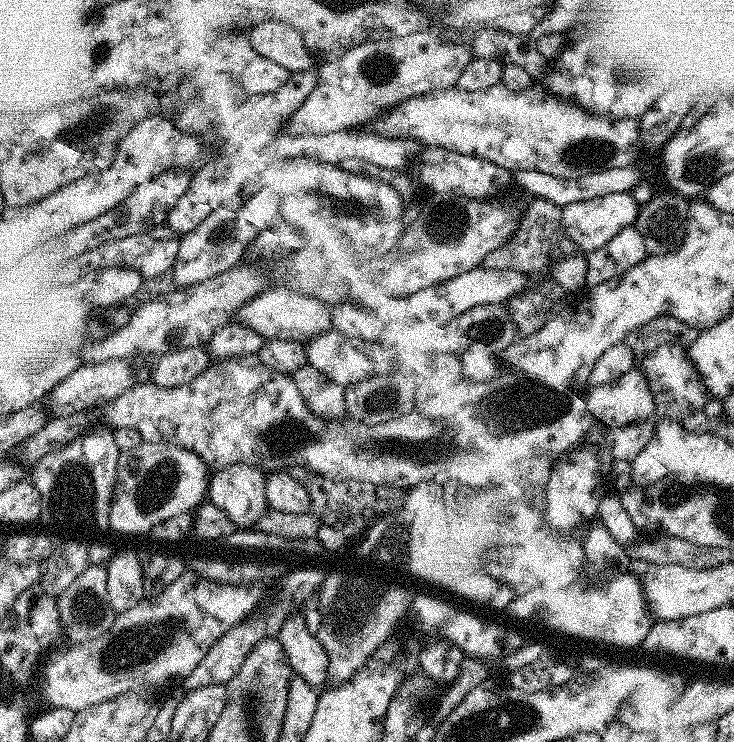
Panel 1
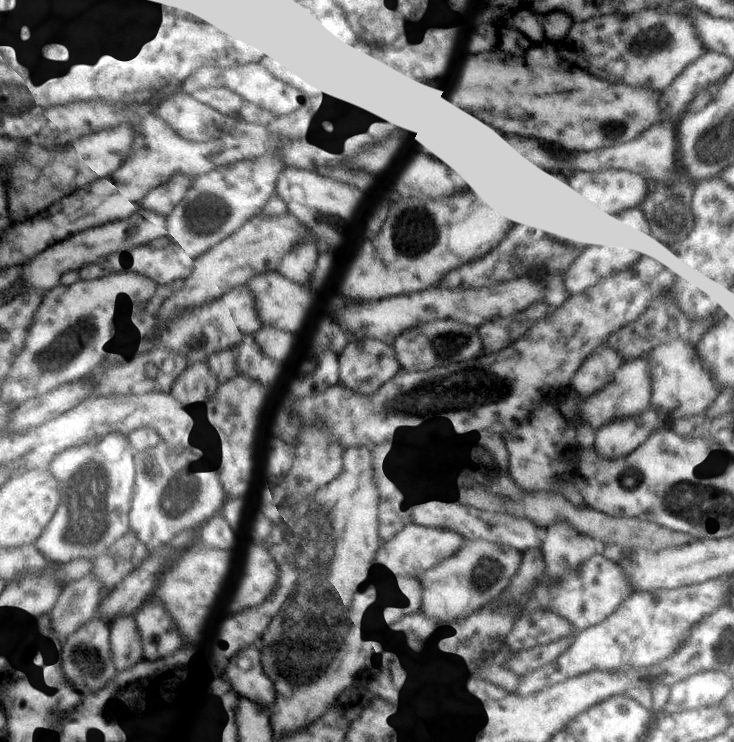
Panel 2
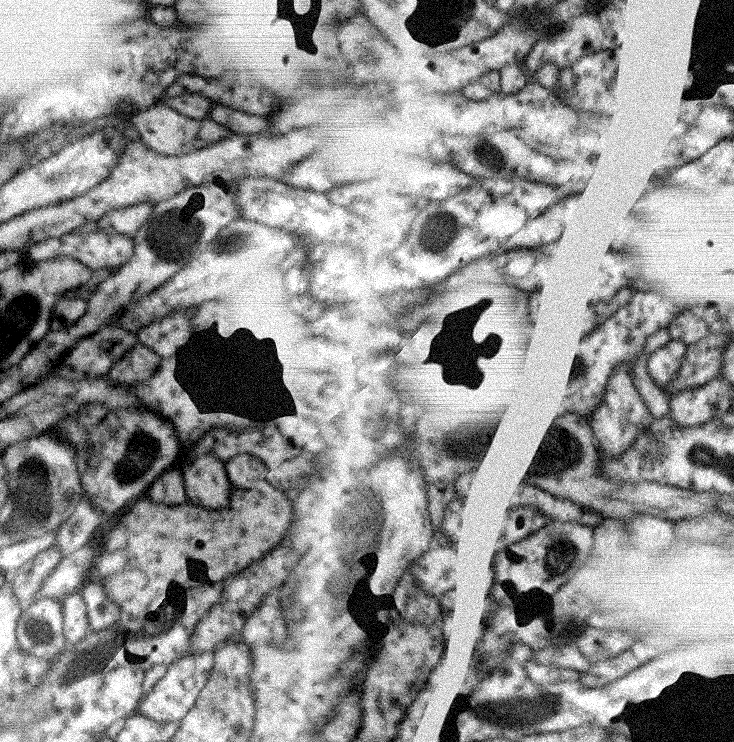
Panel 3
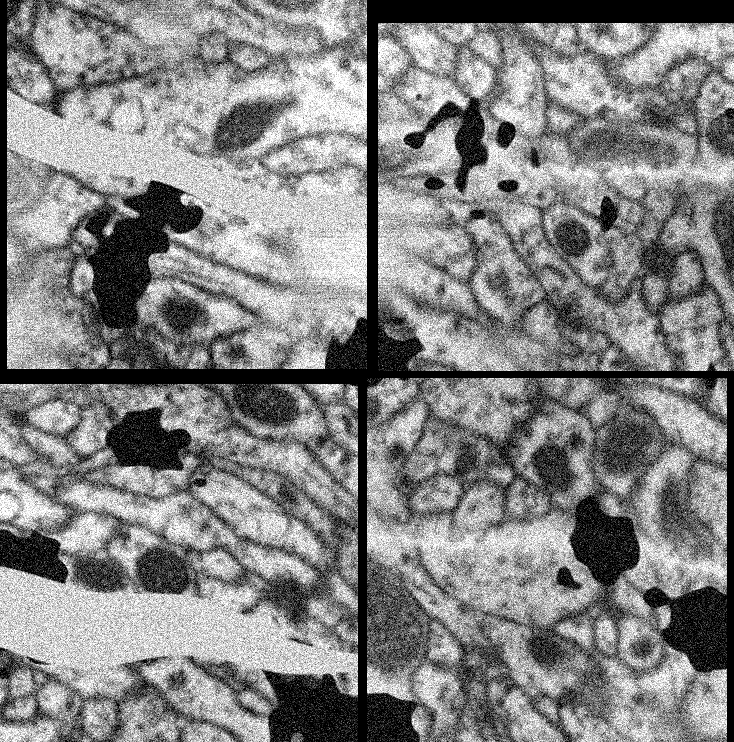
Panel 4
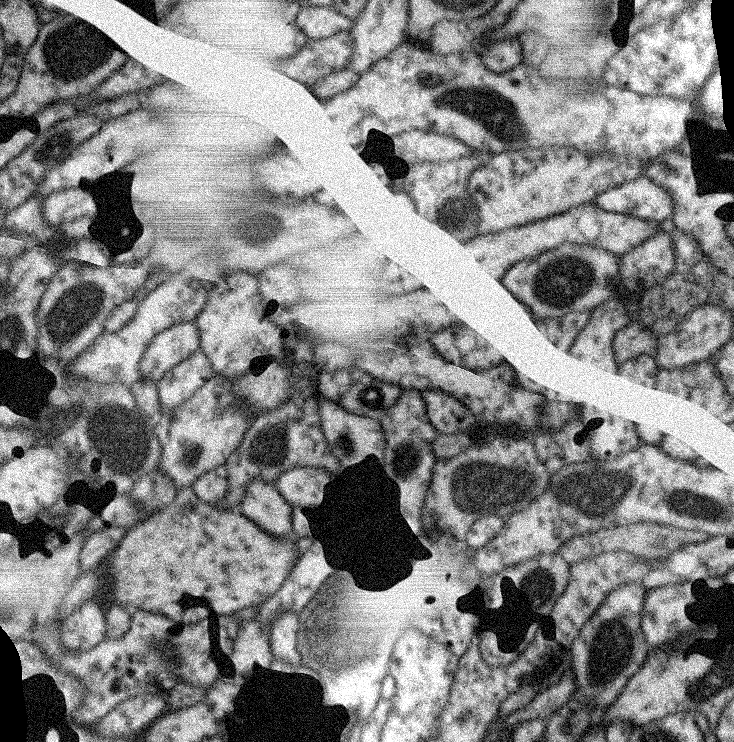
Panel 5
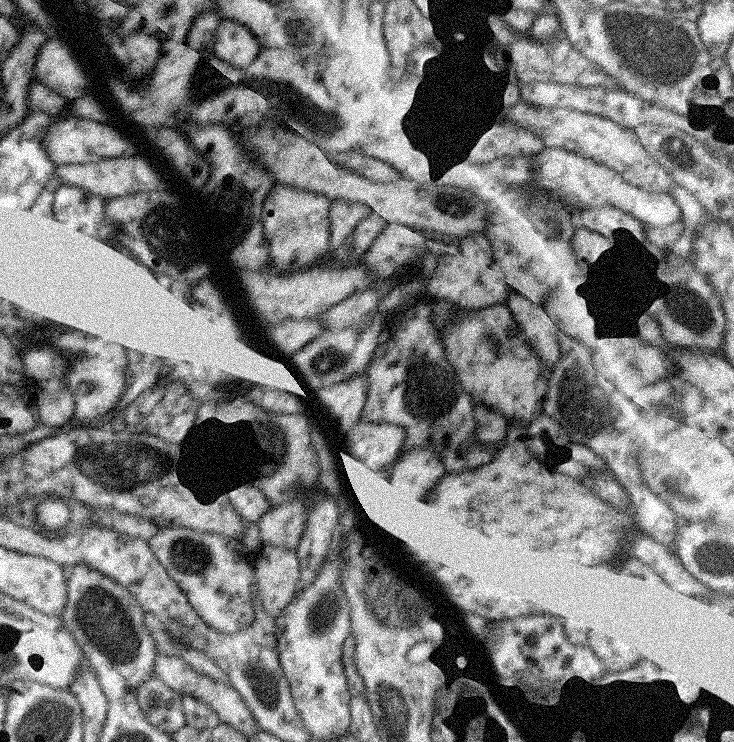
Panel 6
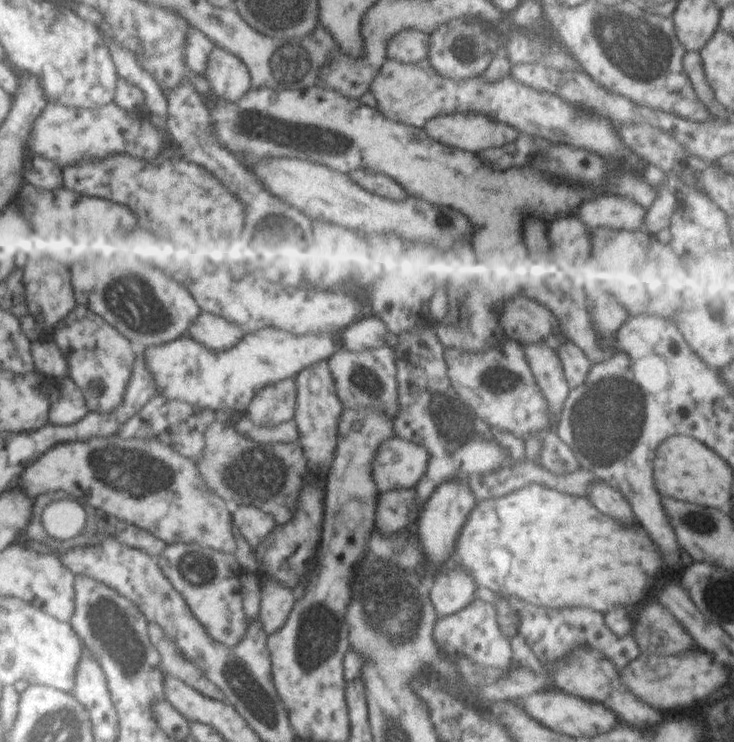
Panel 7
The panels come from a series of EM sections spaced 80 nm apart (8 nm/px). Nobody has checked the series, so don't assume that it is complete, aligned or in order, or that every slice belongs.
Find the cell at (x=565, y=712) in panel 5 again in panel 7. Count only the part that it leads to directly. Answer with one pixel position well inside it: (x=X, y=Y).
(x=171, y=722)

